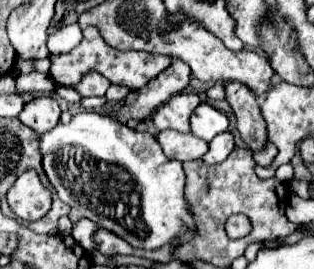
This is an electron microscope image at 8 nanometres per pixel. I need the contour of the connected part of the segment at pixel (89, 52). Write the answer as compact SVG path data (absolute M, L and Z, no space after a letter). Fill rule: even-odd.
M87 27L87 29L83 29L83 39L75 49L71 49L69 53L63 53L63 55L49 55L49 61L51 61L49 77L57 85L73 87L73 85L77 85L81 81L83 73L97 71L103 77L107 77L111 83L125 85L131 91L137 91L137 89L145 87L161 71L165 71L171 65L173 59L167 57L167 55L151 55L151 53L143 53L143 51L117 51L117 49L111 49L103 41L103 37L99 37L97 29Z

